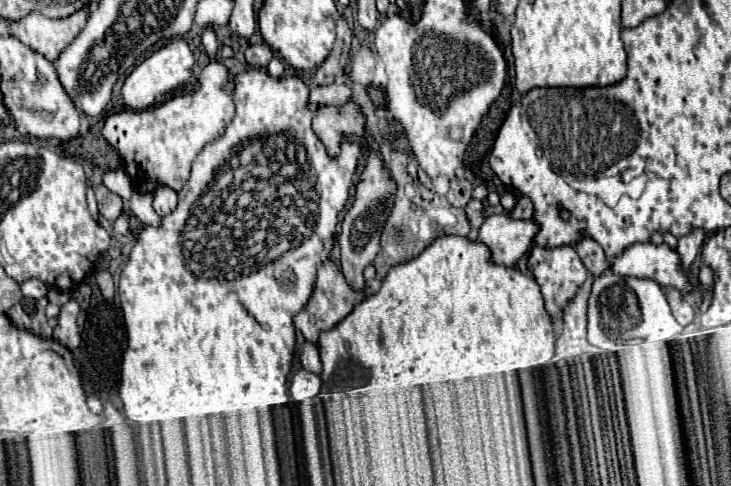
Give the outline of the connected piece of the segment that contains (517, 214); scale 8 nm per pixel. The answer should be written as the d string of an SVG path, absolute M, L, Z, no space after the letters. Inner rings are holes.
M520 197L516 207L510 211L512 219L530 219L532 217L532 203L526 197Z

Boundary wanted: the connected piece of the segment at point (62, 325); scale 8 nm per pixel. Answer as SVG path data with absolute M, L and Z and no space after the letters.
M70 299L66 305L62 305L58 315L58 325L54 327L54 339L60 341L70 351L80 345L80 329L76 323L78 311L80 311L80 305L74 299Z

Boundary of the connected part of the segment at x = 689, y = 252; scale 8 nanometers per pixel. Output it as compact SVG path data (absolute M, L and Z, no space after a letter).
M694 229L690 235L684 235L678 239L678 255L680 255L680 267L686 271L692 261L696 259L696 255L700 253L700 247L706 239L706 233L702 229Z

